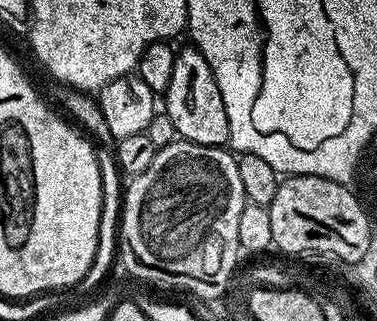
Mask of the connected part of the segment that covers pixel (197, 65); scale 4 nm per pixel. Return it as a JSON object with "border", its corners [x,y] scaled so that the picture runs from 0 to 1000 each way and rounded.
{"border":[[[515,140],[493,143],[477,143],[464,162],[459,240],[448,240],[448,277],[438,290],[438,355],[459,377],[472,430],[523,452],[592,458],[613,417],[597,315],[586,315],[586,277],[576,277],[576,240],[565,240],[565,215],[554,215],[554,190],[544,190],[538,168]]]}

